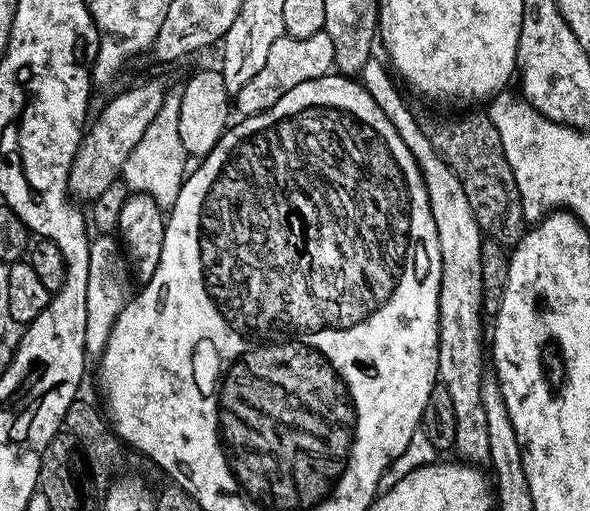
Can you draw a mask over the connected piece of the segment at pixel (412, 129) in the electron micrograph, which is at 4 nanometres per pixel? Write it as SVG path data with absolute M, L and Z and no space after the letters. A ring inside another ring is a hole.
M373 58L358 74L359 83L378 102L382 114L390 118L390 126L398 130L398 138L406 142L406 150L414 158L424 179L426 194L430 202L430 214L438 230L438 246L442 254L442 282L438 290L438 370L439 383L450 390L454 401L454 434L456 435L455 455L461 461L473 466L489 463L490 429L486 424L486 409L482 402L482 386L486 379L486 324L480 321L484 307L484 265L480 245L482 233L470 210L470 198L462 190L462 182L446 162L430 146L430 138L418 126L416 112L408 109L402 93L396 89L397 81L386 67L383 59Z

